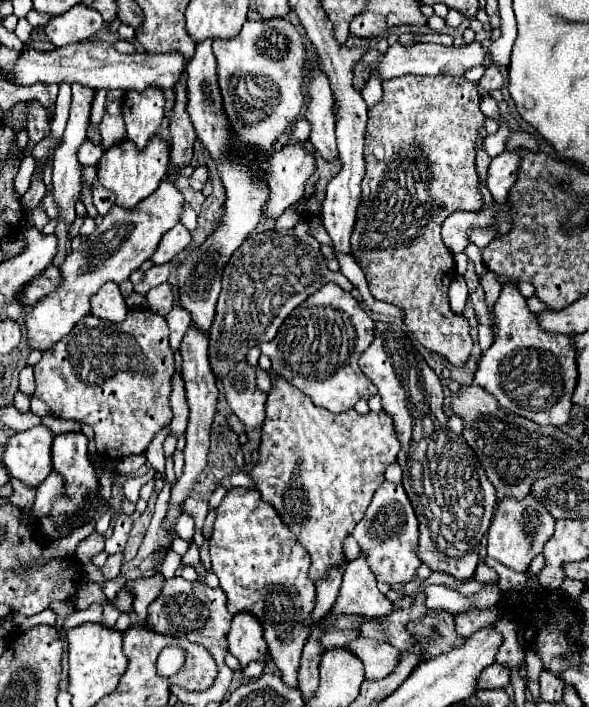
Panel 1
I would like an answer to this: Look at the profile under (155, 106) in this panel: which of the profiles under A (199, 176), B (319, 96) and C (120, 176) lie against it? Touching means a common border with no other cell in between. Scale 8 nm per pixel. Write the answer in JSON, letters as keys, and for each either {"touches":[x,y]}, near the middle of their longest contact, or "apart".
{"A":"apart","B":"apart","C":{"touches":[137,146]}}

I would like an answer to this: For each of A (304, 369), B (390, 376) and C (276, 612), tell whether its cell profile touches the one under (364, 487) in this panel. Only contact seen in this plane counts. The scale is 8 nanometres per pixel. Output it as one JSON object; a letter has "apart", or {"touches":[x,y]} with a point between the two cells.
{"A":{"touches":[308,396]},"B":{"touches":[394,431]},"C":{"touches":[289,530]}}

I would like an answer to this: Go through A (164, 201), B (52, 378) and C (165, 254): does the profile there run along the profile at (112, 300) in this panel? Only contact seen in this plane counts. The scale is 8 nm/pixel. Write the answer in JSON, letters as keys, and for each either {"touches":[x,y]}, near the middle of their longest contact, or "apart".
{"A":{"touches":[103,284]},"B":{"touches":[109,321]},"C":"apart"}

